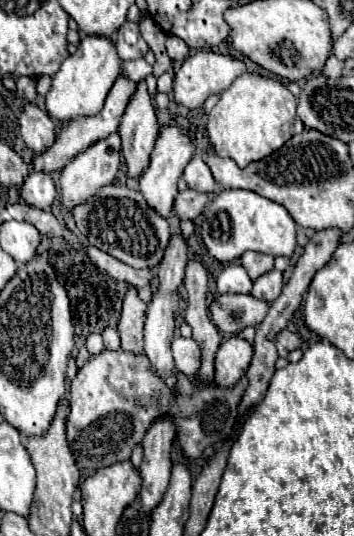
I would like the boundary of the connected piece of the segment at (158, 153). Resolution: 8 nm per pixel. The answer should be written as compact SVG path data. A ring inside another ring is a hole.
M174 125L162 127L162 131L156 139L156 147L150 155L150 163L144 169L144 173L138 177L140 193L144 195L148 207L152 207L158 215L162 215L162 217L170 215L172 205L174 205L174 197L178 193L178 189L176 189L178 177L182 175L186 163L192 159L192 153L194 153L194 145L192 145L190 135L186 135L180 127L174 127Z

